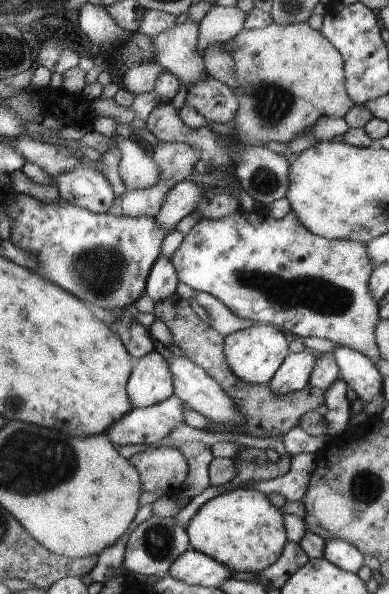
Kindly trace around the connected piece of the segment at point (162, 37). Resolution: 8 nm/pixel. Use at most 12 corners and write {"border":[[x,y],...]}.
{"border":[[200,22],[153,37],[153,62],[186,88],[207,77]]}

